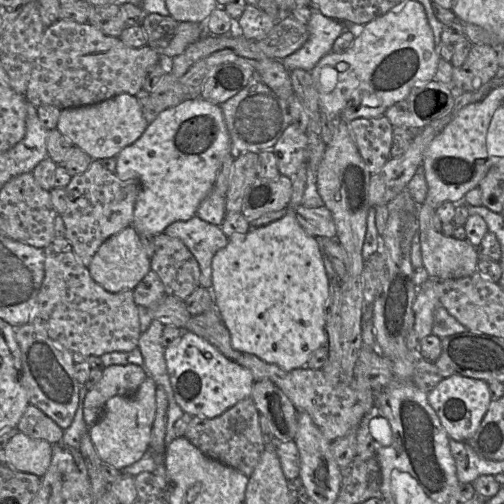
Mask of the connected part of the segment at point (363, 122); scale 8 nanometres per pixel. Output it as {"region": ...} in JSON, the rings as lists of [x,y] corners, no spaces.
{"region":[[[387,117],[357,118],[348,123],[350,136],[373,175],[390,158],[394,127]]]}

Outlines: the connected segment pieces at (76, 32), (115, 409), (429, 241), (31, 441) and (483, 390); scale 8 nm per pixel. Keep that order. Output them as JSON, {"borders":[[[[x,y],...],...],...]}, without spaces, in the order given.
{"borders":[[[[59,19],[45,28],[40,43],[40,53],[34,63],[25,99],[36,108],[51,105],[63,110],[96,105],[121,93],[135,96],[142,89],[147,73],[159,63],[159,60],[160,55],[149,45],[130,48],[119,37],[106,35],[88,23]]],[[[150,377],[143,381],[131,396],[114,396],[104,407],[99,420],[88,433],[100,459],[118,470],[139,461],[149,450],[152,427],[156,415],[157,384]]],[[[433,229],[419,231],[423,266],[430,278],[446,280],[474,274],[478,249],[468,240],[448,237]]],[[[19,431],[8,441],[1,453],[1,459],[17,471],[41,478],[51,463],[52,450],[53,445],[47,441]]],[[[460,375],[443,378],[427,399],[448,437],[457,442],[467,442],[474,435],[492,401],[487,382]]]]}

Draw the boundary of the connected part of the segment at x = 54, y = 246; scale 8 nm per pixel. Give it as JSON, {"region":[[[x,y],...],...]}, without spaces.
{"region":[[[54,238],[44,253],[45,274],[32,324],[69,352],[75,364],[87,361],[91,356],[100,357],[115,351],[130,352],[137,348],[142,332],[133,290],[107,292],[93,280],[66,238]]]}

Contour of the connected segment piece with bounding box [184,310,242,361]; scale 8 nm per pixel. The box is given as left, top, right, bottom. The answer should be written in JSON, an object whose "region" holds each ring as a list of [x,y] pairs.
{"region":[[[212,310],[200,315],[193,315],[184,328],[212,343],[226,357],[235,361],[242,352],[235,350],[231,345],[231,335],[221,317]]]}

